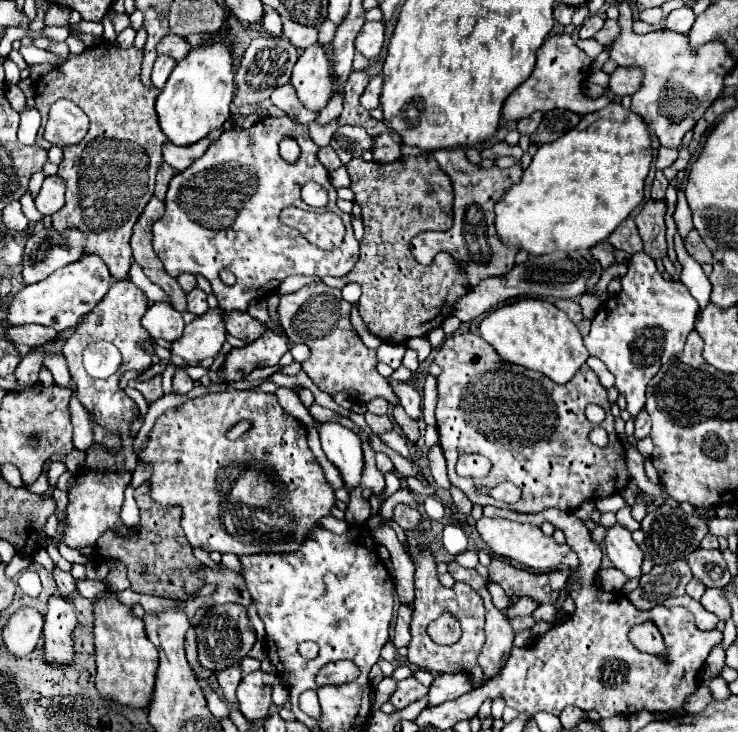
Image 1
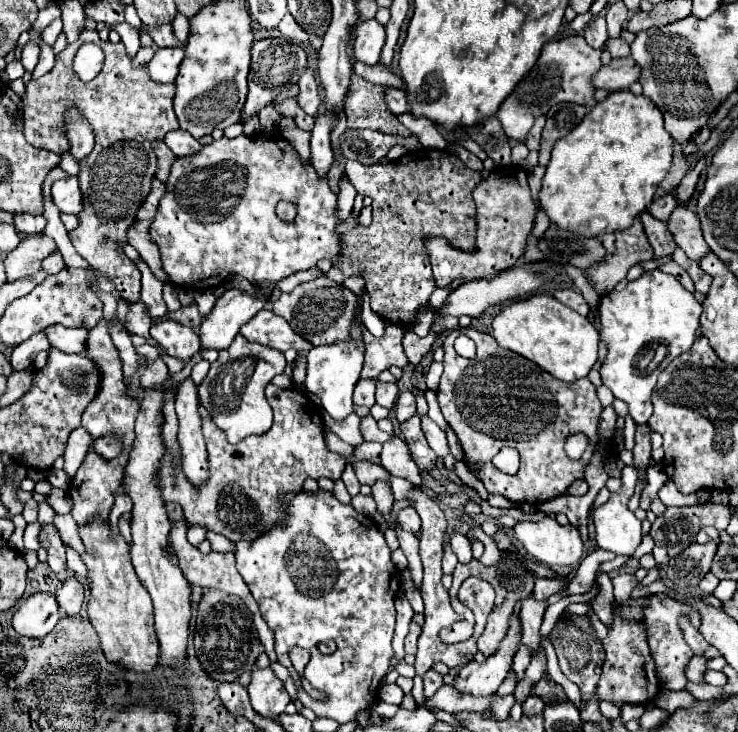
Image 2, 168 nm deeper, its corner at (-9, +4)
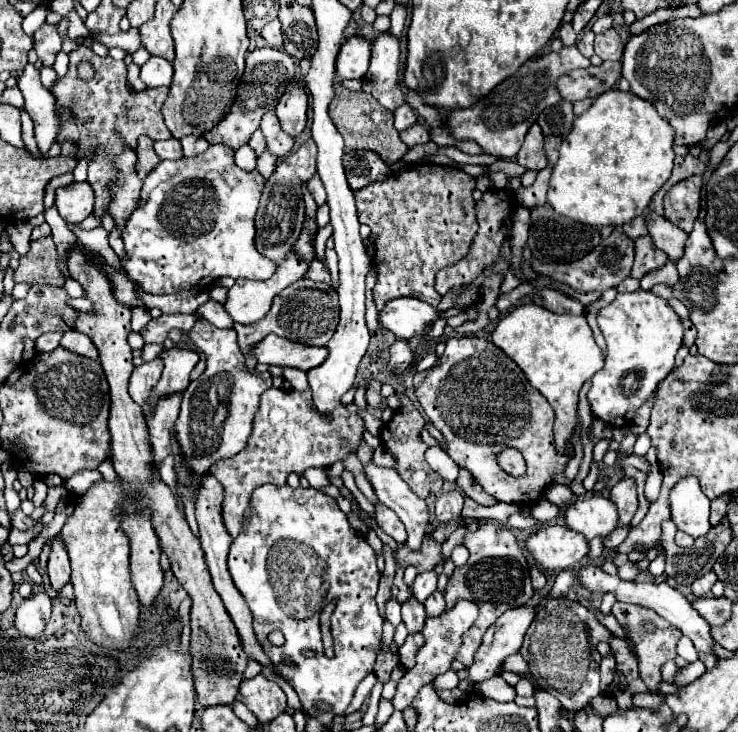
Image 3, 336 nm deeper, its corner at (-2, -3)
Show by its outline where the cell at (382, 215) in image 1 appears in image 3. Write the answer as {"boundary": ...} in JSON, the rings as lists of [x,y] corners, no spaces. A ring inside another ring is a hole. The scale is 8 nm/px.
{"boundary":[[[419,163],[399,169],[397,173],[391,173],[385,181],[379,183],[375,181],[355,191],[359,221],[367,223],[371,227],[371,233],[375,233],[373,269],[377,271],[377,283],[373,287],[373,303],[377,311],[383,311],[383,307],[389,301],[399,297],[415,297],[427,301],[433,307],[439,305],[441,297],[433,287],[437,271],[465,259],[471,251],[471,243],[477,233],[475,201],[471,197],[473,189],[475,189],[475,179],[463,173],[461,169],[433,165],[433,163]]]}

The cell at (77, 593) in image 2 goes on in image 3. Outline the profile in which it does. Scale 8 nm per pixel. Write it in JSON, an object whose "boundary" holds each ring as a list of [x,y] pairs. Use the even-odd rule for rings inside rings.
{"boundary":[[[59,537],[51,541],[51,557],[49,557],[49,581],[55,593],[59,593],[67,583],[69,583],[69,559],[63,543],[59,543]]]}

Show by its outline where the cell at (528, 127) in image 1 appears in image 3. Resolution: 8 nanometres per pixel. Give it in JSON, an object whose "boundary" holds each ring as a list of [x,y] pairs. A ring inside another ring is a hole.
{"boundary":[[[533,123],[529,127],[523,147],[517,153],[517,163],[523,165],[525,169],[535,169],[535,171],[541,171],[543,167],[547,167],[547,157],[543,151],[543,135],[541,135],[541,127],[537,123]]]}

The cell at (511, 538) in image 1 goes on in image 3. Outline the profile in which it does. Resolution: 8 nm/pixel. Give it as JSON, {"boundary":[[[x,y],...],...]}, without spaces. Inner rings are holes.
{"boundary":[[[551,525],[535,531],[525,541],[525,547],[531,553],[535,565],[539,565],[543,571],[565,571],[583,561],[589,551],[583,535],[561,525]]]}

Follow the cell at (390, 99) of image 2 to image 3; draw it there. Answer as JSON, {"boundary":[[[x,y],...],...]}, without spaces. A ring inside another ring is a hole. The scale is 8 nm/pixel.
{"boundary":[[[401,105],[393,111],[393,117],[395,117],[395,129],[397,131],[403,131],[407,129],[409,125],[413,125],[417,121],[417,115],[413,113],[413,109],[409,105]]]}

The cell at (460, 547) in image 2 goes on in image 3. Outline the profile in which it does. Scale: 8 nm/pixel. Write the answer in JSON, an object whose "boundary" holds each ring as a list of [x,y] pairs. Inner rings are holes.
{"boundary":[[[423,539],[423,547],[421,551],[411,551],[405,545],[399,545],[399,551],[395,555],[403,567],[407,565],[415,565],[419,573],[433,569],[437,563],[443,563],[443,553],[441,553],[441,543],[435,543],[431,539]]]}

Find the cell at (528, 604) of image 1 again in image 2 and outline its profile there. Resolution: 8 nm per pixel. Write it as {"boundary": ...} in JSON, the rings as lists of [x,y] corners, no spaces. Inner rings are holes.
{"boundary":[[[558,576],[558,578],[542,578],[542,580],[536,580],[536,586],[534,586],[532,596],[536,600],[548,600],[552,594],[564,592],[566,586],[568,586],[568,582],[566,582],[564,576]]]}

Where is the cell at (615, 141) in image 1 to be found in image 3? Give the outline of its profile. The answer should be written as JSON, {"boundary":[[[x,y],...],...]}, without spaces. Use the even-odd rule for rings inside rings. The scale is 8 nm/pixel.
{"boundary":[[[611,89],[597,97],[593,105],[575,119],[571,133],[563,139],[559,147],[559,159],[551,173],[547,201],[555,213],[577,223],[589,227],[621,227],[649,207],[653,195],[671,175],[673,157],[673,131],[669,123],[657,115],[655,107],[633,93]]]}

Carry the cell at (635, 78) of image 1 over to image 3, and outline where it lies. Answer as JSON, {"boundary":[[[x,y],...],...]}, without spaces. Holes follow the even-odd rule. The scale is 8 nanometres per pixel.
{"boundary":[[[603,61],[599,67],[587,67],[579,71],[571,71],[559,79],[559,93],[569,103],[575,103],[585,97],[599,97],[605,91],[617,87],[621,79],[621,61]]]}

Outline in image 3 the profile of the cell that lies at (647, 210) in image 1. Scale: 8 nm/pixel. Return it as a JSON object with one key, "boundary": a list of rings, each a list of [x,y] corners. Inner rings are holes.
{"boundary":[[[643,235],[635,239],[635,263],[631,269],[631,277],[641,279],[645,273],[659,269],[667,263],[667,255],[653,245],[651,235]]]}

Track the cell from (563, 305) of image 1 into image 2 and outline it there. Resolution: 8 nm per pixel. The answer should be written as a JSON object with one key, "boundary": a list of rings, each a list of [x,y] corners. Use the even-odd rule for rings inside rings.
{"boundary":[[[564,288],[564,290],[556,290],[556,292],[554,292],[554,298],[556,298],[556,300],[560,300],[562,304],[570,306],[572,310],[580,312],[582,316],[586,316],[586,314],[588,314],[588,304],[586,304],[584,296],[582,296],[580,292],[572,290],[572,288]]]}

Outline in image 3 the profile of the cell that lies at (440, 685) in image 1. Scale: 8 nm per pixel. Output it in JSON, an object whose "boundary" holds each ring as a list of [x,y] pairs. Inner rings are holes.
{"boundary":[[[515,607],[511,611],[505,611],[487,629],[479,651],[475,653],[475,661],[467,669],[473,683],[495,677],[505,659],[521,649],[525,631],[529,629],[533,617],[533,607]]]}

